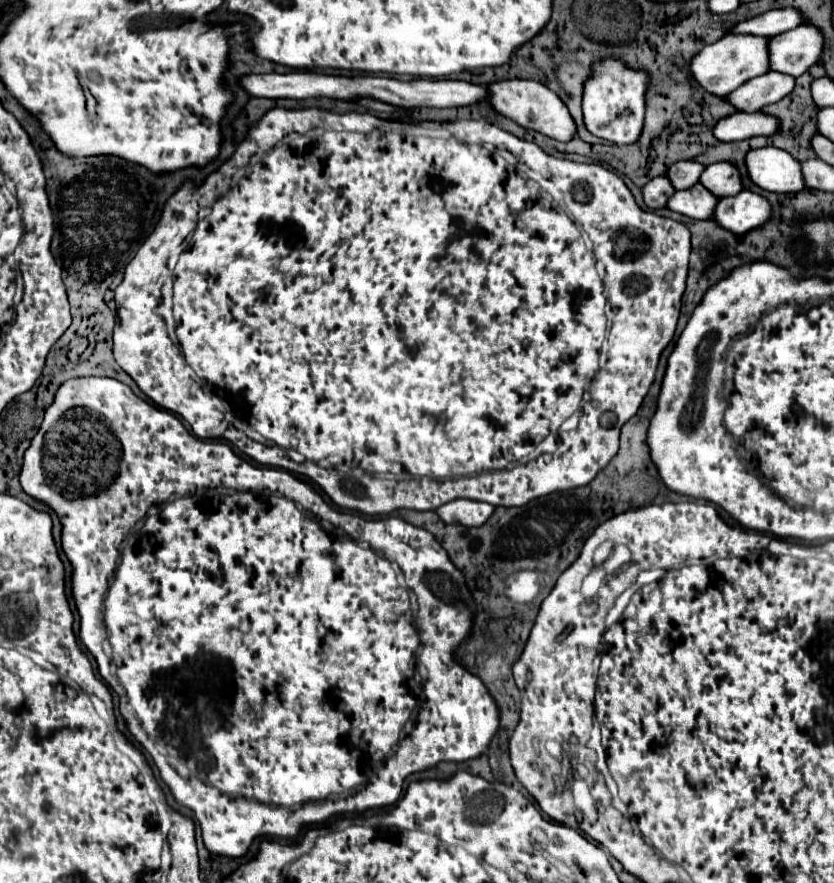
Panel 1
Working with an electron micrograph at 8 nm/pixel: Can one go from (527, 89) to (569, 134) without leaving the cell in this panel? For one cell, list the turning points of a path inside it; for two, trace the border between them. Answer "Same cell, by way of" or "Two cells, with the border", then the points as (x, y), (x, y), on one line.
Same cell, by way of (550, 106)

